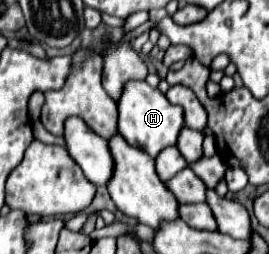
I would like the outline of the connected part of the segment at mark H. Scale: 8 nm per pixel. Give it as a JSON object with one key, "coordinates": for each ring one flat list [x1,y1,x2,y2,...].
{"coordinates":[[129,81,125,85,119,99,119,135,131,147,137,141,137,145,155,159,163,149,167,149,167,145,175,145,179,139,179,129,183,127,183,109,171,105,159,89,151,89,145,81]]}

